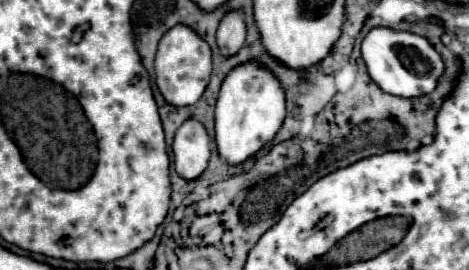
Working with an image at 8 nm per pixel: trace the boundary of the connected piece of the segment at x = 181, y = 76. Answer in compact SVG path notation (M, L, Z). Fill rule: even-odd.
M177 24L159 42L159 50L155 58L157 88L161 90L163 98L173 106L195 104L209 84L211 66L213 66L213 58L209 44L197 32L191 32L191 28L187 28L185 24Z

